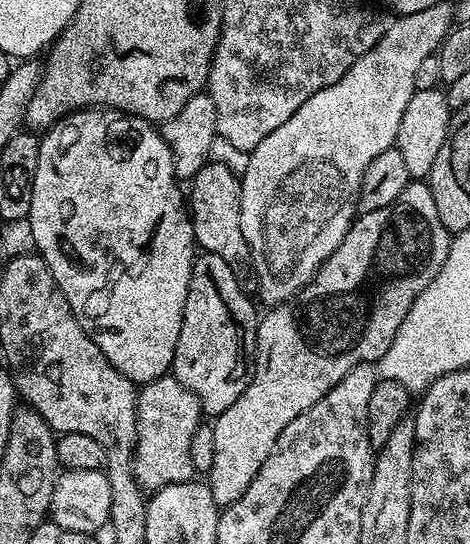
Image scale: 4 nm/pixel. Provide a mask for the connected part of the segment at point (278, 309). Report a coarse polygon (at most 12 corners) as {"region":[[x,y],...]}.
{"region":[[427,182],[357,214],[256,324],[211,424],[229,507],[274,441],[390,349],[450,233]]}

